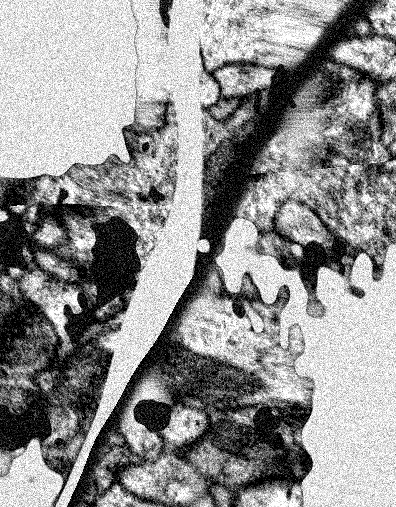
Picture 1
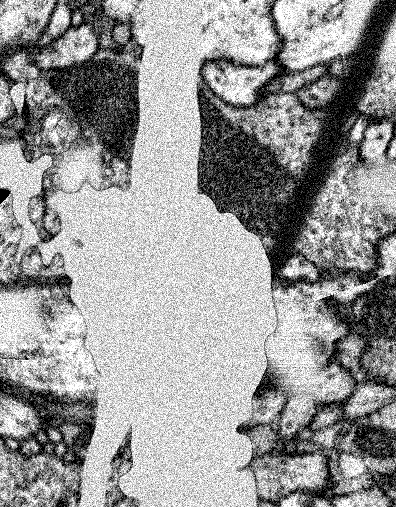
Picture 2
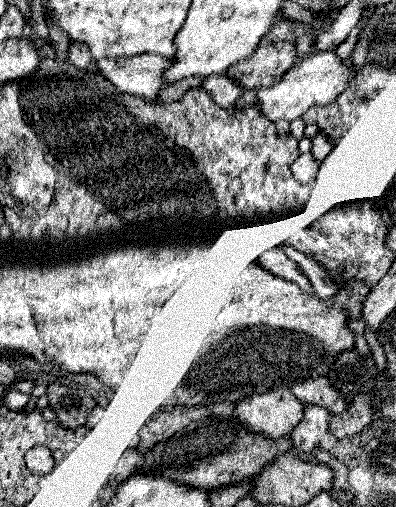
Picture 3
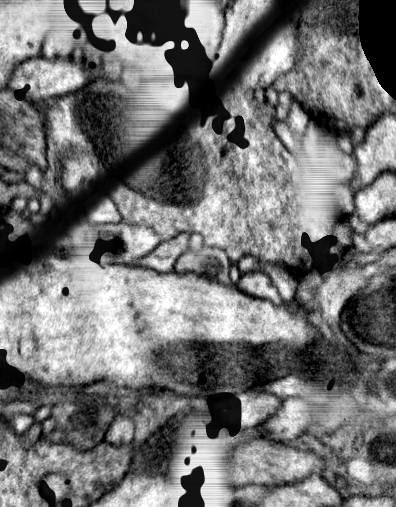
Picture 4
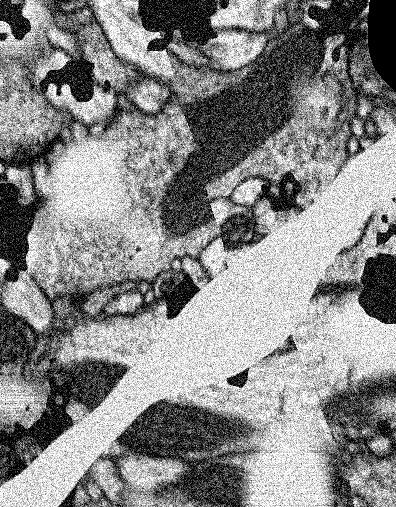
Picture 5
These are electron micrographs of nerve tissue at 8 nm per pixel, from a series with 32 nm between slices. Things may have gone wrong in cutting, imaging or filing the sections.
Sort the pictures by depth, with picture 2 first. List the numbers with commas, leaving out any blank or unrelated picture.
2, 5, 3, 4, 1

